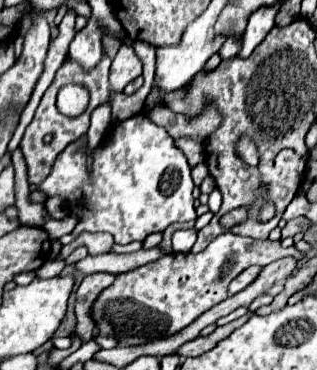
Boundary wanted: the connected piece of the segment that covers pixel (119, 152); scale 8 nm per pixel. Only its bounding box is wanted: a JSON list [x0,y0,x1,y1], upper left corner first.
[38,114,198,244]

